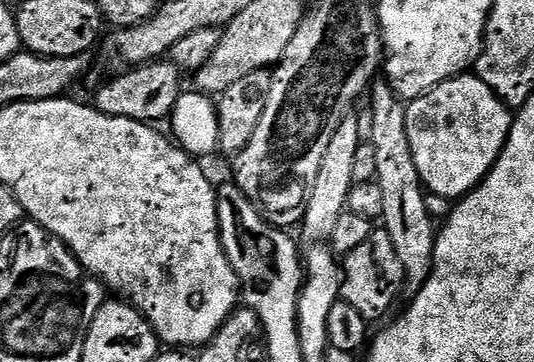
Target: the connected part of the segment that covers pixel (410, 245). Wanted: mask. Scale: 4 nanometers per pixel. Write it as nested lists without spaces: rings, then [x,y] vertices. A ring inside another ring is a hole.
[[[389,82],[375,83],[369,89],[369,100],[368,111],[372,114],[369,143],[376,150],[376,179],[380,191],[384,193],[381,223],[396,246],[396,254],[400,254],[400,262],[404,262],[405,287],[415,294],[428,282],[434,268],[436,221],[428,214],[426,192],[416,170],[416,158],[412,158],[412,142],[408,140],[407,101],[398,95],[394,85]]]

